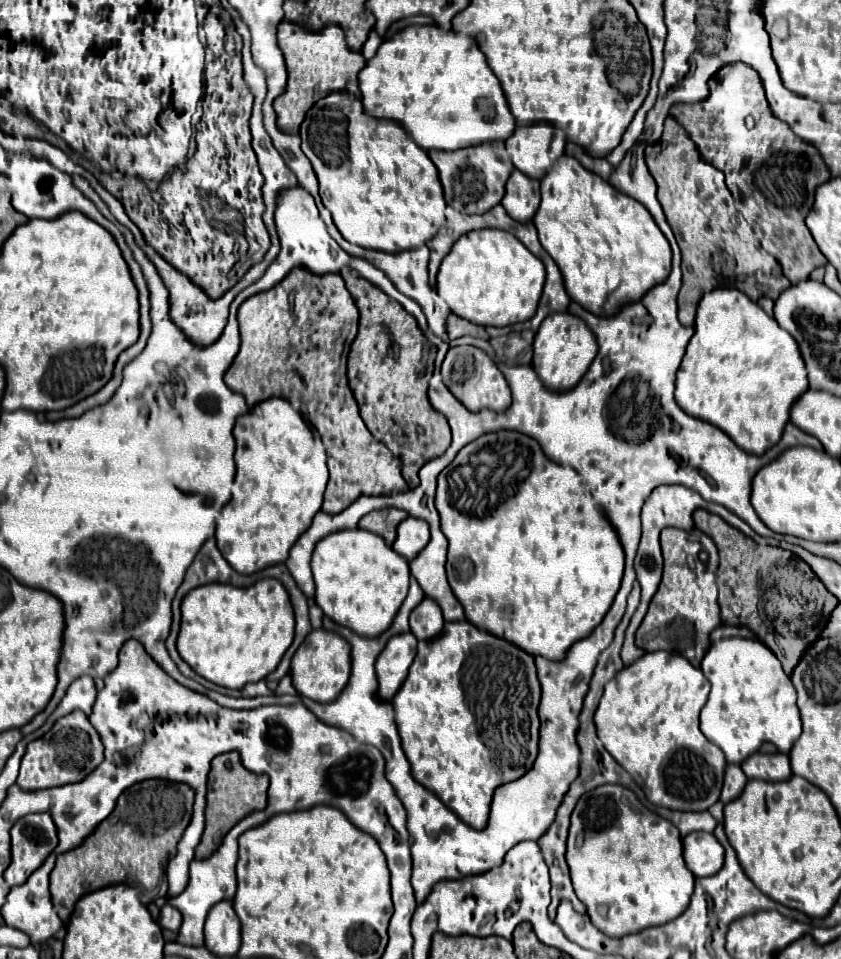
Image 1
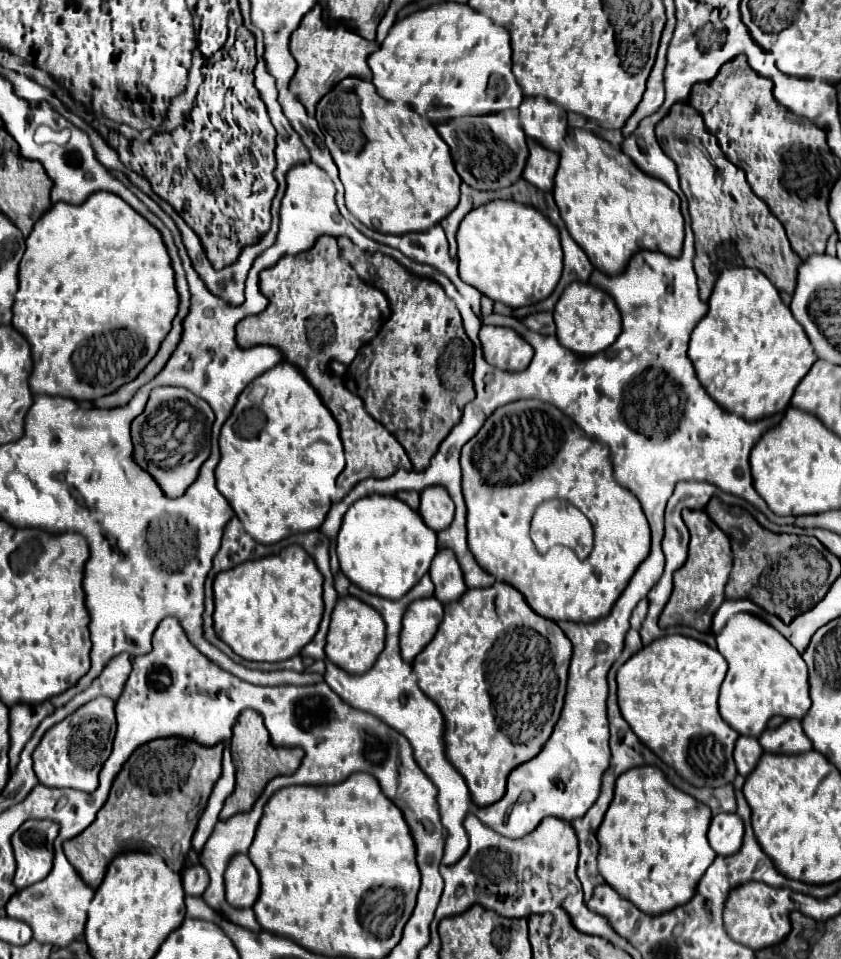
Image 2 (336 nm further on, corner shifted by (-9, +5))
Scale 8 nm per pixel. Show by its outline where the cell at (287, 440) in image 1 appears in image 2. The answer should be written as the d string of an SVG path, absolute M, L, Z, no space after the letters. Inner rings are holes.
M281 361L257 379L253 379L249 387L245 387L235 403L233 413L221 429L219 447L221 461L215 469L217 489L229 501L245 531L249 531L253 539L263 545L271 545L293 533L313 531L313 527L321 527L331 505L335 479L345 467L345 455L339 439L337 421L323 405L321 397L305 379L305 375L297 371L297 367ZM261 389L265 389L265 393L261 397L255 397L255 391Z

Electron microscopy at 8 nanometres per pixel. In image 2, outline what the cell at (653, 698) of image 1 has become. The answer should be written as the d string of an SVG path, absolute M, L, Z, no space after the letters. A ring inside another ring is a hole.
M667 635L641 647L641 651L631 655L617 673L619 707L625 721L633 727L633 733L695 787L721 787L731 783L737 775L733 747L739 733L723 721L717 705L725 673L727 661L717 649L685 635Z

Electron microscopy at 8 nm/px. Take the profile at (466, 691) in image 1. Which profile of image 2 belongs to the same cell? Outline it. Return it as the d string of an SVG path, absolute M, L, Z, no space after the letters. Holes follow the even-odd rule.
M505 581L485 589L467 589L457 601L445 605L443 621L431 643L415 657L413 669L423 693L443 711L447 759L467 781L477 805L499 801L505 795L507 775L517 765L533 759L551 737L563 709L569 661L571 641L561 627L537 615L525 603L525 597Z

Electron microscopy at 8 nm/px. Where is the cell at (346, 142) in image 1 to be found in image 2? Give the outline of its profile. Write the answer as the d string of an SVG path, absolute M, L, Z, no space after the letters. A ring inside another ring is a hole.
M329 91L317 105L317 121L327 135L327 147L339 167L347 209L361 223L381 233L405 235L427 231L457 207L461 177L453 167L447 143L425 115L417 115L405 103L385 101L377 91Z

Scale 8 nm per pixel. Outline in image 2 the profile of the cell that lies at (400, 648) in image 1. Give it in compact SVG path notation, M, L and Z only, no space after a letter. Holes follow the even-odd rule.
M435 597L417 599L409 605L403 617L401 629L401 657L411 663L415 655L433 639L439 623L443 619L443 603Z

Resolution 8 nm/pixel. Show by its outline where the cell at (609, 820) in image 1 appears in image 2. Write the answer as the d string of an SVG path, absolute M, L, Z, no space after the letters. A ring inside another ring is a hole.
M643 765L625 771L597 831L603 879L643 913L659 915L685 905L717 853L707 841L711 809L673 787L659 767Z

